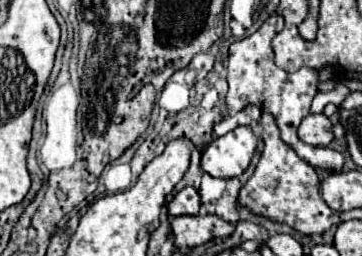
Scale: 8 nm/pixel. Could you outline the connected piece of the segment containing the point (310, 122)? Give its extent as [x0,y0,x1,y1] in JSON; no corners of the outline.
[298,115,334,147]

